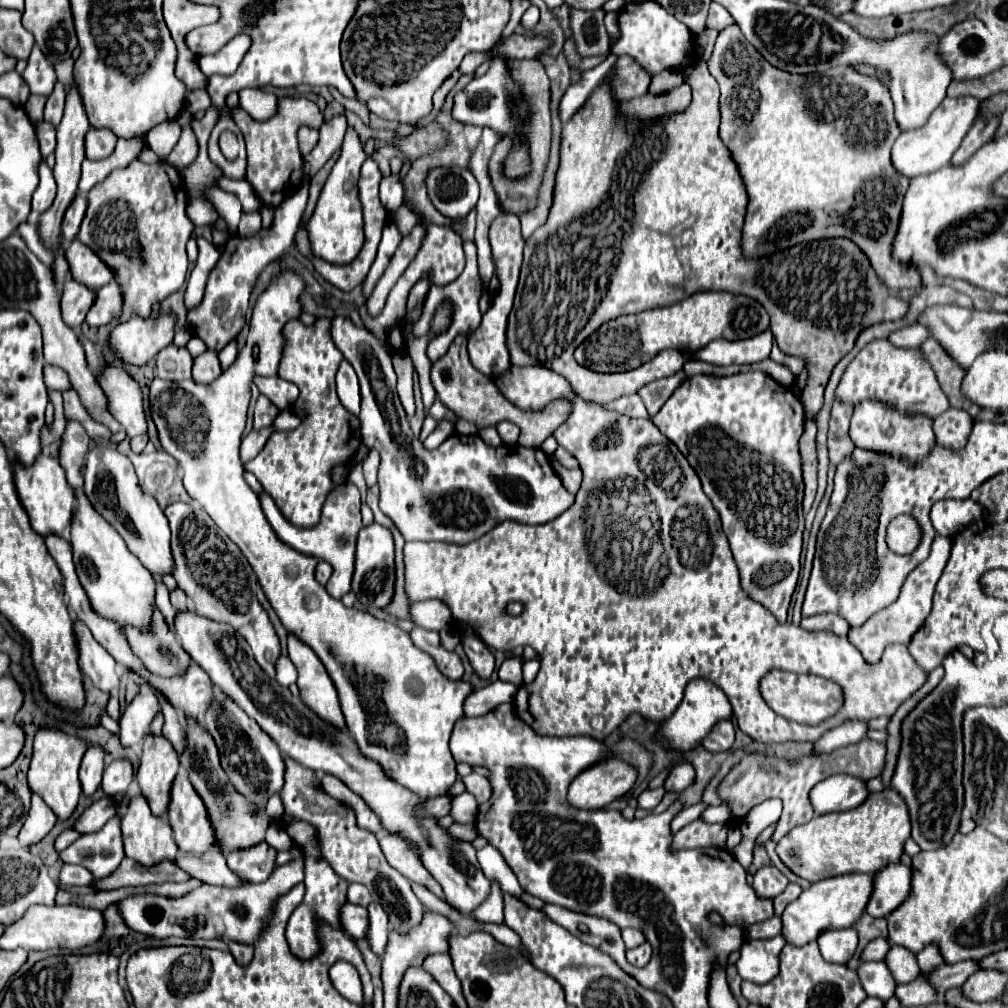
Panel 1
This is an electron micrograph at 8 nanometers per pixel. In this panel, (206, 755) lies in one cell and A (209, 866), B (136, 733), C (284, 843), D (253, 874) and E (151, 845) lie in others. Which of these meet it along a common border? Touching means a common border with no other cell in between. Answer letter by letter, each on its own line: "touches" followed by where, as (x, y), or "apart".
A: touches (219, 849)
B: apart
C: touches (265, 831)
D: touches (245, 848)
E: apart

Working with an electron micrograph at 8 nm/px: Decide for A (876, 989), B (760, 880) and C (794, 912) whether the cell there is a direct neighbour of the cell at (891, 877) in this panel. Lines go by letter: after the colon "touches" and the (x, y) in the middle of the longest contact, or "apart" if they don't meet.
A: apart
B: apart
C: touches (871, 893)

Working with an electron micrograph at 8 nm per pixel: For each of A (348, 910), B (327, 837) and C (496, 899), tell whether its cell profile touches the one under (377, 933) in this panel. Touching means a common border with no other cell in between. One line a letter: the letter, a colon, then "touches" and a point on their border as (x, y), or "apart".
A: touches (367, 922)
B: touches (384, 911)
C: apart

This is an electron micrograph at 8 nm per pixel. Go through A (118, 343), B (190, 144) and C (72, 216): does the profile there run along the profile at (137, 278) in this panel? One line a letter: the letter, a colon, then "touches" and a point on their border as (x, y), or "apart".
A: touches (142, 317)
B: touches (172, 165)
C: touches (83, 217)

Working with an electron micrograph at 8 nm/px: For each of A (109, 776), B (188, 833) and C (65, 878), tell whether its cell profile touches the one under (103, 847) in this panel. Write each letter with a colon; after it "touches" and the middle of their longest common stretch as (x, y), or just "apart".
A: apart
B: apart
C: touches (82, 867)

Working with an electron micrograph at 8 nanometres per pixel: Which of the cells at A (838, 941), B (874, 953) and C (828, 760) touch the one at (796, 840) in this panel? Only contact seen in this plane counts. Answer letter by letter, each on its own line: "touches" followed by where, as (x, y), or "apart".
A: apart
B: apart
C: touches (794, 827)

